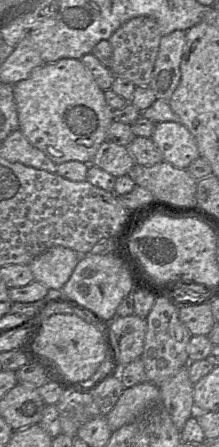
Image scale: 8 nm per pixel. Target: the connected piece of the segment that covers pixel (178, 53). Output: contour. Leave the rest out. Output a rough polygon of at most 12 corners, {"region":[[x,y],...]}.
{"region":[[186,31],[160,39],[149,87],[169,101],[180,83]]}

